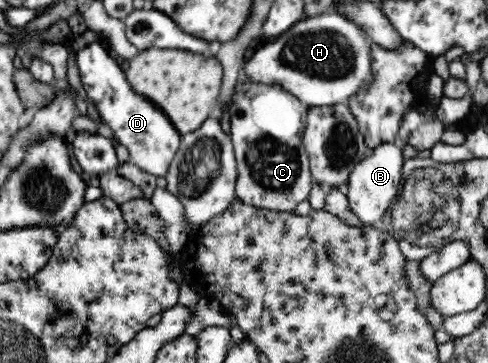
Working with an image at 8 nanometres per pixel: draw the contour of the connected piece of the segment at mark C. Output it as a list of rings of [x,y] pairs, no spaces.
[[[242,79],[235,87],[229,117],[237,179],[236,195],[245,204],[289,211],[309,199],[314,180],[302,144],[309,106],[279,85]]]

